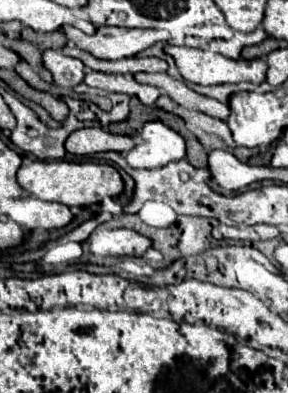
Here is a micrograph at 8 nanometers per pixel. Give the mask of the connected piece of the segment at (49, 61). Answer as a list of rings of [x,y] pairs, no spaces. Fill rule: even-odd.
[[[44,51],[44,65],[54,75],[54,83],[60,87],[76,87],[84,81],[84,63],[74,57],[66,57],[62,51]]]

